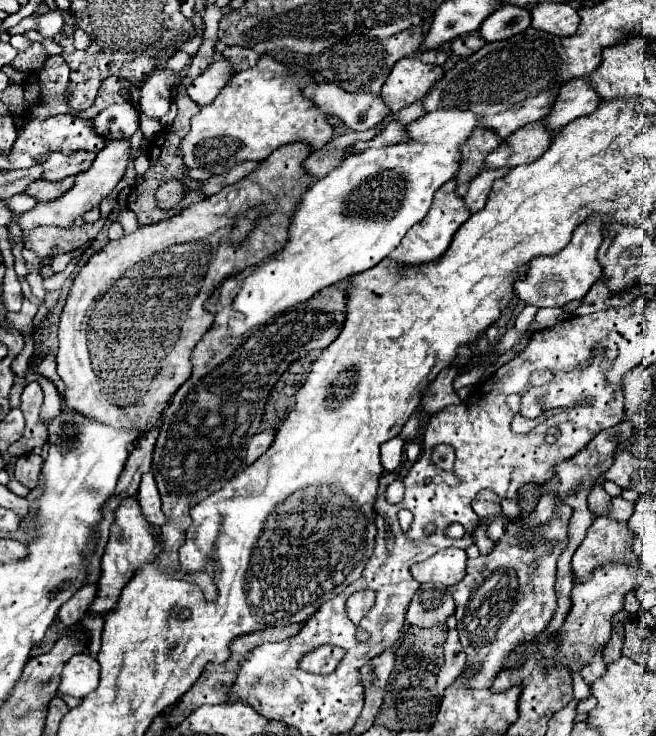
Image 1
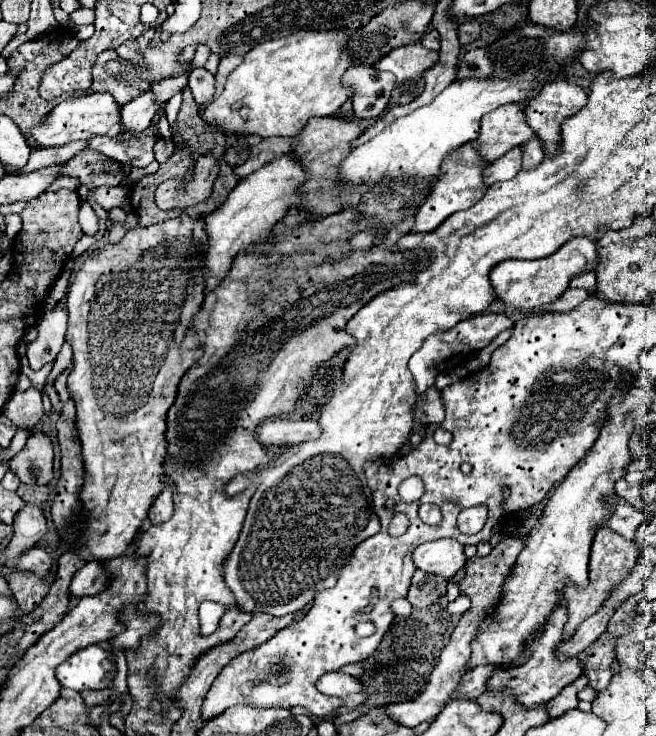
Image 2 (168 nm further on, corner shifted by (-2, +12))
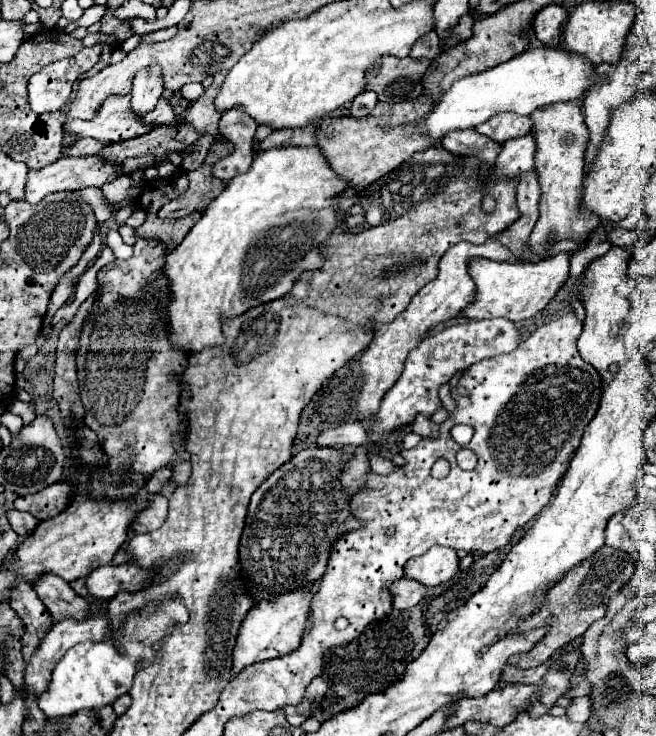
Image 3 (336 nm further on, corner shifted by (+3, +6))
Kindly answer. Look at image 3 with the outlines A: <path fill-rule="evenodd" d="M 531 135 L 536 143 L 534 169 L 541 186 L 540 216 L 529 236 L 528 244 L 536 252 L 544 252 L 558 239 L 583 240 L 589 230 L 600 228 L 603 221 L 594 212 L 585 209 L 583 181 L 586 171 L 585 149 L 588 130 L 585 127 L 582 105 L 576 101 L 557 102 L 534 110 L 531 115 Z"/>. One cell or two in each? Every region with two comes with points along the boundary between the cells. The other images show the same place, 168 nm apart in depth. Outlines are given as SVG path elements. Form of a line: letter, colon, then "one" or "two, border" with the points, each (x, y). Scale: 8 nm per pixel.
A: one

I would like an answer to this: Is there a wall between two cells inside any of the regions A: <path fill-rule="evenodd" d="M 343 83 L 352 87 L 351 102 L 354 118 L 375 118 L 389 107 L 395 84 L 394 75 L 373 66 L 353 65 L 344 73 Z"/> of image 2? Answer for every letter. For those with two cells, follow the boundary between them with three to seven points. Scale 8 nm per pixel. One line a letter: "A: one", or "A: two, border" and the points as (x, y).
A: one

